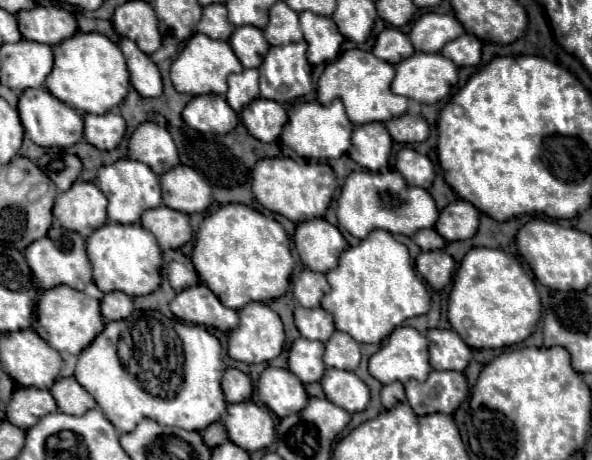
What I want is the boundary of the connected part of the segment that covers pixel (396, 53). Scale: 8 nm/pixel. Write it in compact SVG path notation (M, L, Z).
M386 27L378 37L376 37L376 45L372 49L372 53L376 57L380 57L382 61L388 61L392 65L400 63L404 57L410 57L414 53L414 47L408 39L408 35L404 35L402 31L394 29L394 27Z

